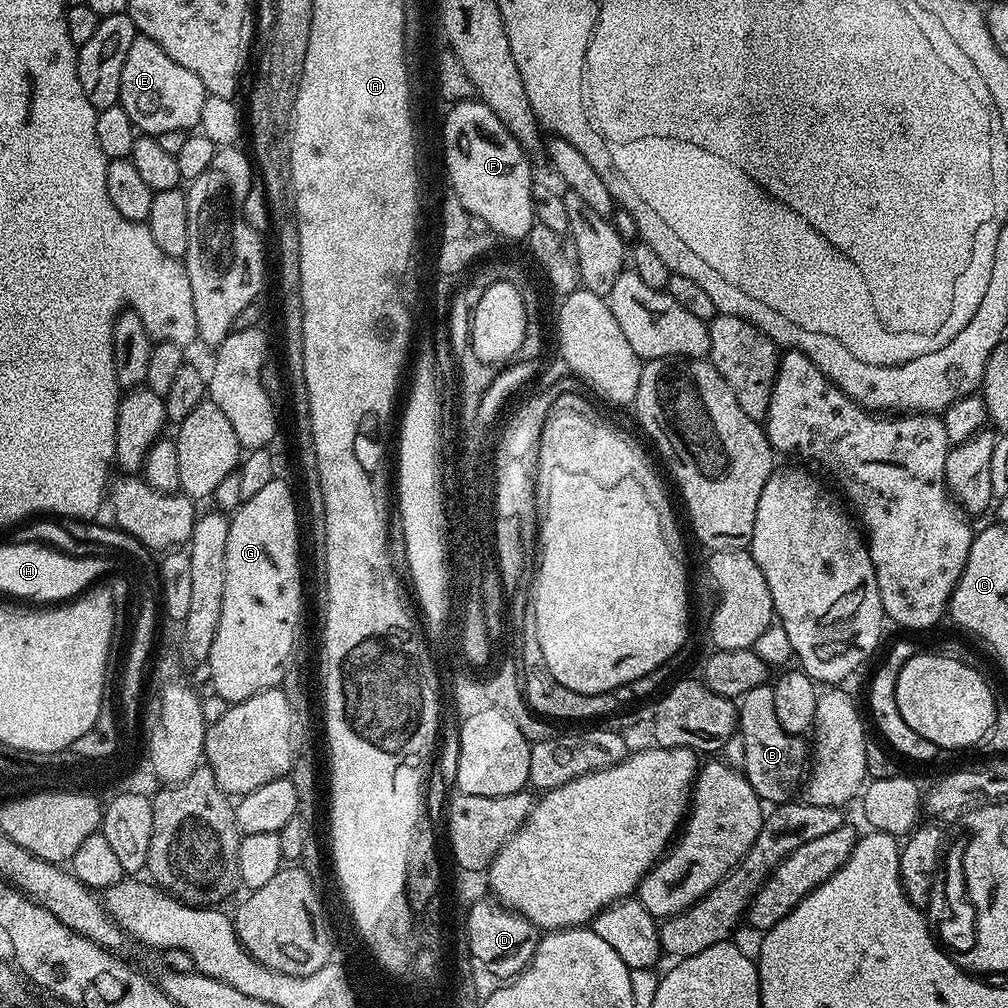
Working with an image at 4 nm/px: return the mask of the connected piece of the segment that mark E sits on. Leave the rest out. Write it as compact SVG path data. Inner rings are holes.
M137 35L122 66L119 105L126 110L126 114L130 114L133 124L141 133L159 138L170 130L188 132L195 129L202 118L202 102L205 95L202 78L198 78L198 74L190 74L186 66L178 66L178 62L174 62L174 58L170 58L170 54L166 54L166 50L162 50L150 38Z

